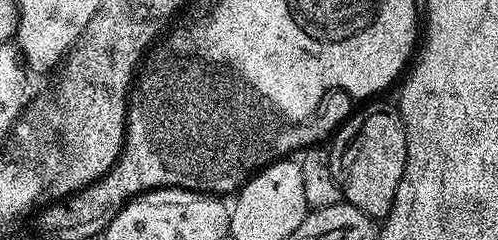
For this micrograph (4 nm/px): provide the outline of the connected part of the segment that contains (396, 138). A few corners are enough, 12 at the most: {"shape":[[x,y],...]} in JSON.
{"shape":[[374,100],[328,149],[345,202],[385,220],[404,176],[397,105]]}

